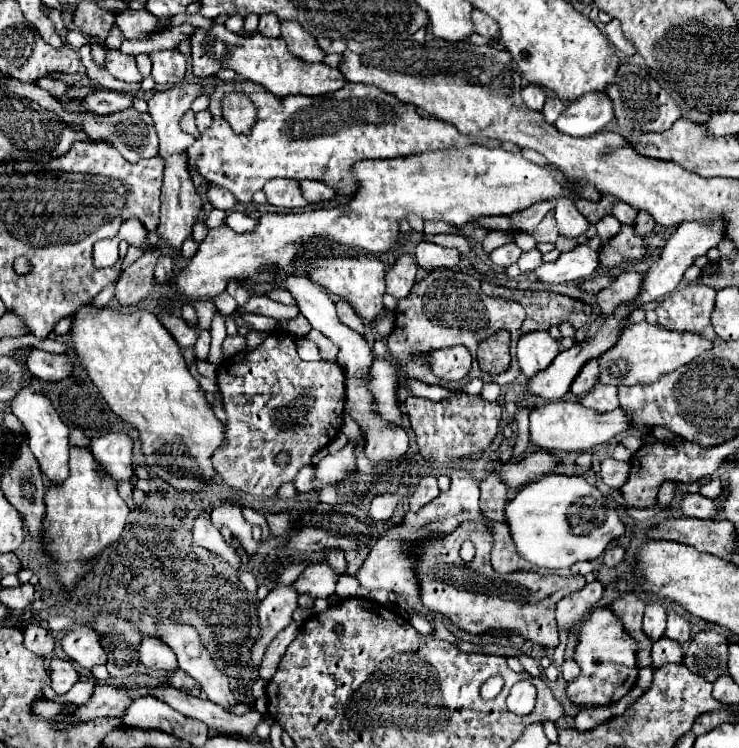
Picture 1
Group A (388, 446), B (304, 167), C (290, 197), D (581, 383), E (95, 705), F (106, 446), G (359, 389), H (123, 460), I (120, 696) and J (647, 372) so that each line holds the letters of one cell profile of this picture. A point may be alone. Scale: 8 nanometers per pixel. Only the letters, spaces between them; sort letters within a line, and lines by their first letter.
A G
B
C
D
E I
F H
J

